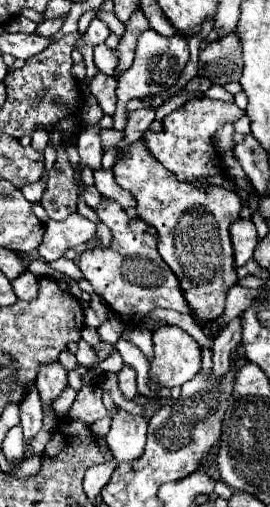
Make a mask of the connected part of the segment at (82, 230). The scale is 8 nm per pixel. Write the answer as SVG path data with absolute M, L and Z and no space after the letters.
M78 212L70 214L62 222L48 220L44 240L38 246L38 256L46 262L54 262L62 258L68 248L86 244L94 236L94 232L96 232L96 224Z

